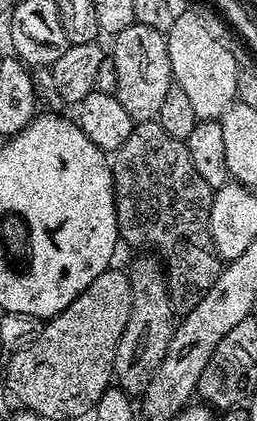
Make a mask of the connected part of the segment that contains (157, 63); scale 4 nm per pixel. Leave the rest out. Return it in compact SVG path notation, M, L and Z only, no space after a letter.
M132 23L114 36L111 56L116 71L116 87L113 94L135 123L156 120L163 99L173 85L170 57L165 35L145 24Z

